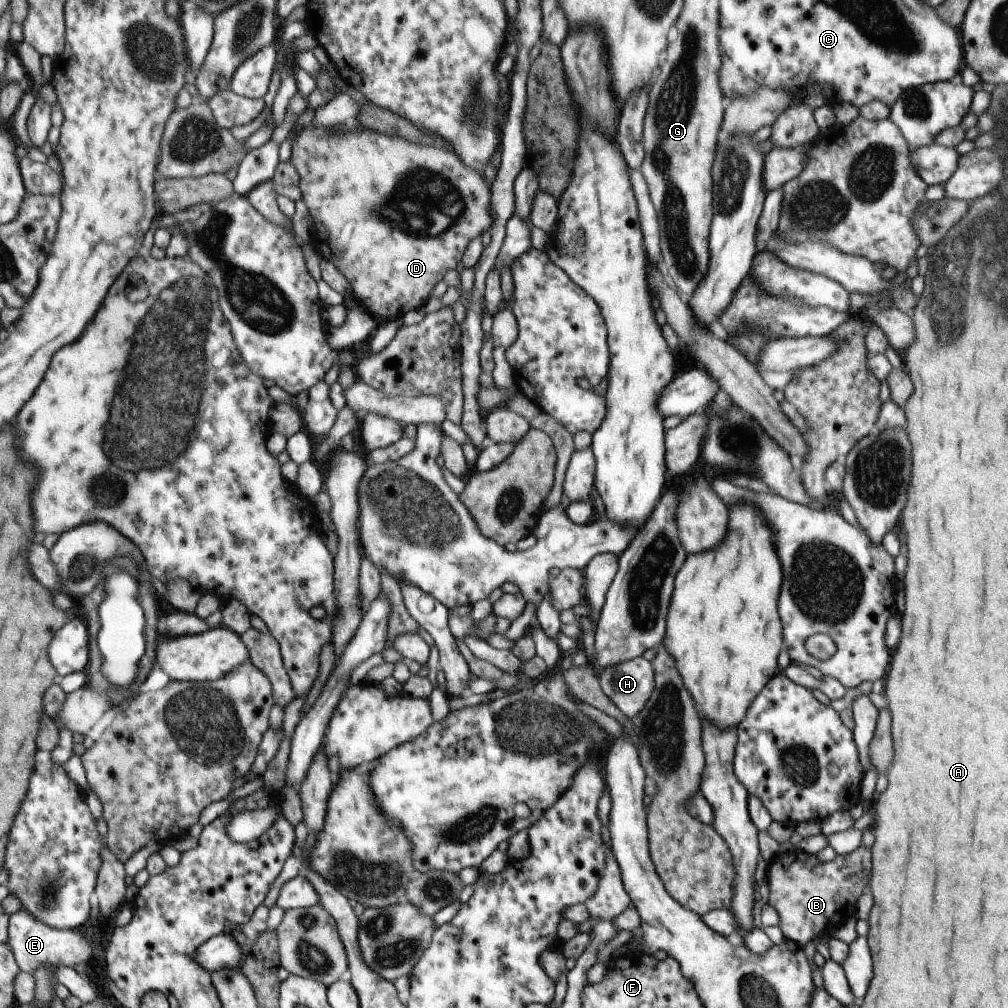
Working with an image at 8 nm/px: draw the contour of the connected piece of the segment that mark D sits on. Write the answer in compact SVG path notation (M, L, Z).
M309 125L293 132L291 157L288 162L297 172L301 200L309 210L309 216L313 222L311 235L315 250L322 259L331 262L337 270L341 270L349 282L352 298L358 300L361 308L367 310L378 322L389 320L389 318L398 319L410 310L421 308L435 284L441 281L448 270L454 270L459 264L468 242L480 237L485 230L491 228L491 210L489 210L491 192L483 180L483 175L471 168L465 168L461 164L461 160L447 149L415 146L411 142L405 142L403 138L389 138L389 136L383 136L383 134L370 129L359 130L359 132L355 132L355 130L337 132L335 128L313 128Z

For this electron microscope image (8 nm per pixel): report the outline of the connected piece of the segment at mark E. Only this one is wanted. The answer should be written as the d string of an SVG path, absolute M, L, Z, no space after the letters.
M19 909L15 914L8 916L7 925L7 944L13 954L13 960L17 964L19 971L32 975L41 966L63 966L77 969L79 966L88 966L93 960L93 946L81 929L57 930L37 922L31 918L27 910Z

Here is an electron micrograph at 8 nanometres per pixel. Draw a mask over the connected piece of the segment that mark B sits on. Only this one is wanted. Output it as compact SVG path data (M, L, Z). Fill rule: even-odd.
M856 844L851 854L835 854L833 860L829 862L819 862L814 855L793 850L788 854L779 855L774 864L768 865L769 898L767 904L779 916L778 928L784 939L791 940L803 948L813 936L817 936L829 924L838 923L849 916L849 906L855 904L869 876L869 850L859 848L859 846L861 844Z

